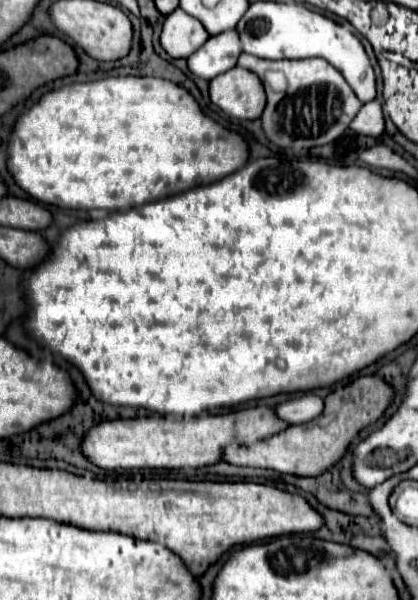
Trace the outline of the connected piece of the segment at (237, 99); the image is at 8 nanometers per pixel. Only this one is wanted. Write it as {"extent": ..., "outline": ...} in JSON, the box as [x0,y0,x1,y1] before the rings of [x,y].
{"extent":[208,67,266,119],"outline":[[[234,67],[214,77],[208,91],[210,101],[226,115],[236,119],[258,119],[262,115],[262,107],[266,105],[262,81],[242,67]]]}

